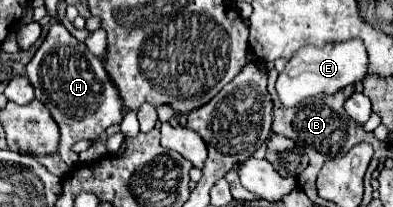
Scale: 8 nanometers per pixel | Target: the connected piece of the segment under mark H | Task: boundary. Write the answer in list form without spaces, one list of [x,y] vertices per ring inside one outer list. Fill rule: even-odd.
[[[54,23],[38,47],[30,63],[26,65],[28,79],[36,91],[36,99],[42,101],[60,129],[58,152],[69,166],[78,165],[78,154],[70,154],[76,141],[96,141],[110,125],[118,125],[124,117],[124,107],[118,89],[112,85],[104,65],[92,53],[84,53],[86,45],[78,43],[62,23]]]

